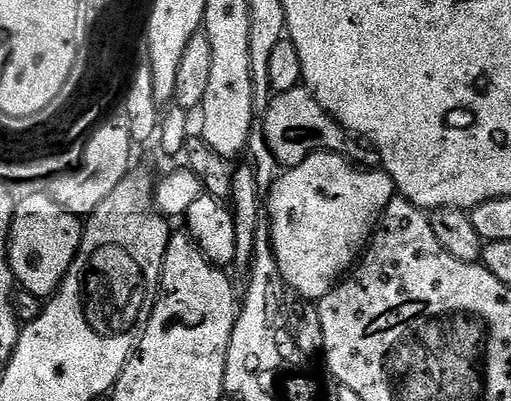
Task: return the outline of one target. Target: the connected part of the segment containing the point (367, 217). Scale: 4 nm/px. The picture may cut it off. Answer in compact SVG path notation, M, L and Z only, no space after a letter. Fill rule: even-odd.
M316 152L306 162L298 166L281 171L273 180L271 188L266 192L266 220L270 225L270 235L272 238L272 249L278 262L281 281L285 285L289 284L293 288L297 297L318 302L330 289L336 287L338 281L357 263L358 257L363 253L371 235L380 223L380 215L386 210L386 206L391 202L393 196L397 195L396 188L392 185L392 180L387 172L377 170L377 172L363 172L360 168L355 168L352 162L349 162L343 156L336 156L332 152Z

